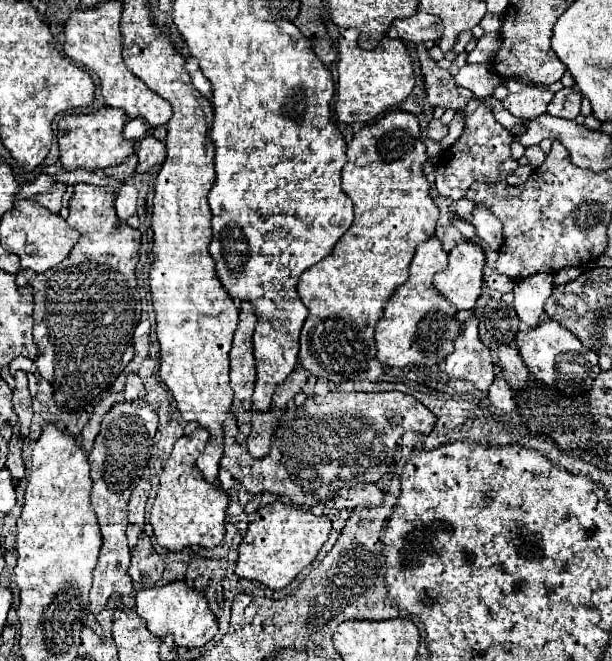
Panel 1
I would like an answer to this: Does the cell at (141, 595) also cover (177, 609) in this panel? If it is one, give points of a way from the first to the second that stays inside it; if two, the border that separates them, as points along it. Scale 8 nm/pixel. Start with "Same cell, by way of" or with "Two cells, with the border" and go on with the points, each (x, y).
Same cell, by way of (162, 605)

